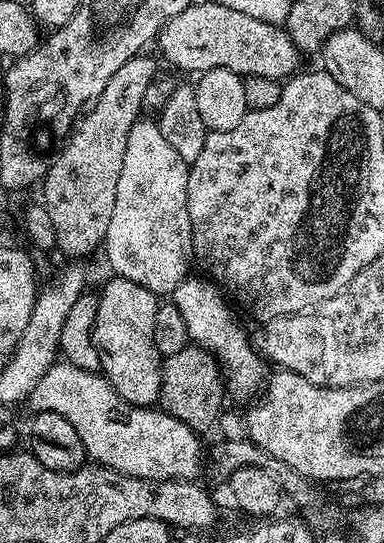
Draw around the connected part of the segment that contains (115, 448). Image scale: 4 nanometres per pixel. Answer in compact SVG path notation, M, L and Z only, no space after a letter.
M57 361L38 381L38 385L34 385L26 403L32 406L33 412L62 413L62 417L74 425L78 437L82 437L84 454L93 464L139 479L192 481L199 471L201 474L201 436L162 409L127 403L108 384L103 374L83 371L69 363Z

